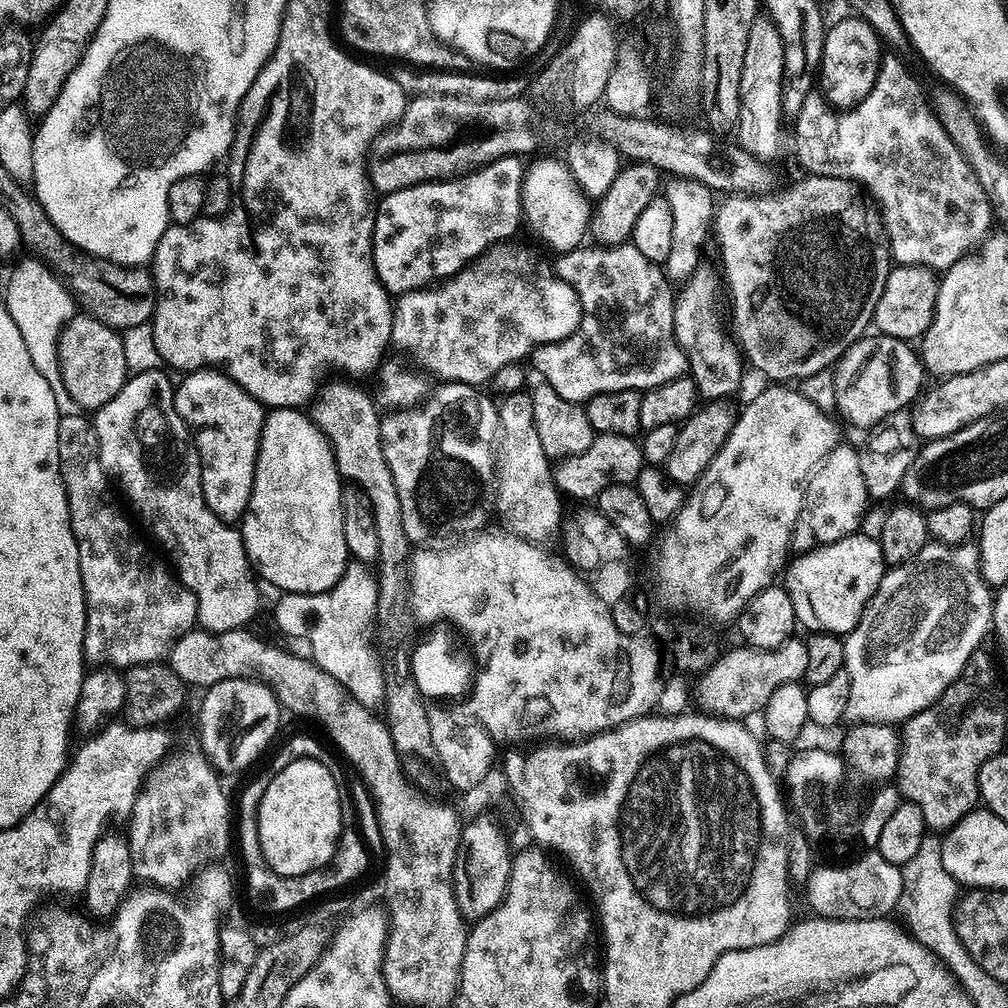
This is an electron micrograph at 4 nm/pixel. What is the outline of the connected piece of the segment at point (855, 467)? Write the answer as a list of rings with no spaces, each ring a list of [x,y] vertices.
[[[844,442],[837,443],[804,485],[804,509],[800,511],[799,532],[794,540],[795,551],[806,552],[813,546],[838,542],[853,535],[859,529],[856,527],[868,504],[870,497],[860,469],[860,452]]]

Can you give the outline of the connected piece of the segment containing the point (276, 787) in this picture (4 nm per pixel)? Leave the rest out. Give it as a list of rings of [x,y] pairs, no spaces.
[[[301,759],[290,762],[284,770],[269,779],[266,786],[266,794],[262,794],[260,805],[257,807],[257,822],[262,854],[264,855],[264,860],[270,866],[270,870],[274,870],[274,874],[279,876],[301,876],[302,874],[316,872],[322,866],[326,866],[330,862],[332,855],[336,853],[336,843],[340,841],[340,833],[342,831],[339,810],[339,792],[342,788],[339,783],[336,784],[336,776],[328,768],[330,768],[329,765],[320,760]]]

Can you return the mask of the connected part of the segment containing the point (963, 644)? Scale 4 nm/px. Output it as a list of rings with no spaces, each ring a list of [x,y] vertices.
[[[929,542],[910,562],[889,567],[884,573],[878,590],[868,600],[862,618],[856,623],[854,630],[847,633],[844,640],[843,668],[850,674],[850,702],[846,702],[844,720],[852,724],[890,724],[896,726],[934,703],[960,677],[970,654],[977,652],[983,645],[980,643],[983,642],[984,635],[989,635],[992,627],[993,603],[994,592],[989,585],[985,584],[984,577],[980,574],[980,550],[975,543],[965,542],[955,546],[947,546]]]

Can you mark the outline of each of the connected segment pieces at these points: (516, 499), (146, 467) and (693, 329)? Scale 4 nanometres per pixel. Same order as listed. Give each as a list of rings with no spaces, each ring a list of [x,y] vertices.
[[[521,390],[503,397],[499,401],[498,411],[500,423],[498,425],[498,443],[495,445],[496,454],[496,482],[494,496],[497,496],[496,508],[500,516],[505,520],[507,527],[521,536],[524,540],[544,542],[548,535],[555,533],[562,524],[562,511],[560,512],[560,500],[562,493],[556,487],[552,477],[553,465],[550,463],[548,453],[542,450],[542,442],[538,438],[538,430],[534,426],[534,402],[531,391]]]
[[[155,368],[129,375],[118,394],[97,408],[94,412],[94,427],[100,447],[100,461],[113,481],[120,480],[133,506],[156,531],[161,546],[168,551],[167,559],[174,565],[180,583],[195,594],[199,627],[205,632],[244,628],[251,625],[248,623],[256,612],[257,581],[254,579],[254,569],[248,560],[244,539],[240,537],[239,531],[233,525],[225,524],[206,507],[206,498],[202,494],[200,455],[188,425],[174,406],[174,380],[167,374],[167,371]]]
[[[697,266],[687,280],[683,281],[681,290],[674,300],[674,334],[676,340],[682,346],[682,350],[688,359],[688,372],[692,381],[696,384],[697,393],[705,401],[721,400],[728,398],[731,392],[740,388],[740,379],[744,376],[745,361],[742,359],[739,344],[736,343],[729,325],[726,323],[726,316],[720,313],[720,292],[722,296],[722,276],[719,271],[712,268]]]

